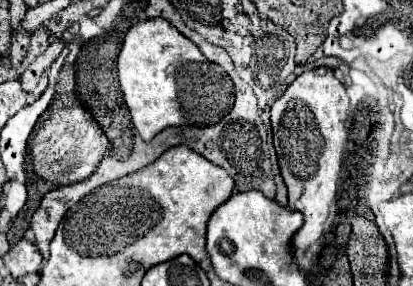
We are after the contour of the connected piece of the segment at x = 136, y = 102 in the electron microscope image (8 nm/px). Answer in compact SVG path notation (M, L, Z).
M164 18L138 22L124 38L118 54L118 80L130 118L142 140L152 140L168 126L210 126L234 106L230 76L204 58L198 46L182 36Z

